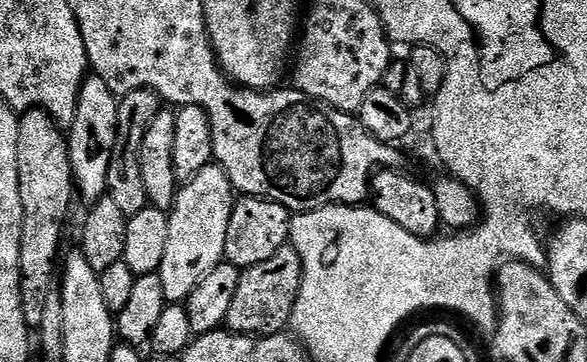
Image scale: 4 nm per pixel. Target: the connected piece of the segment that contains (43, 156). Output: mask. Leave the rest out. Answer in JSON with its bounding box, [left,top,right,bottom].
[17,107,75,327]

